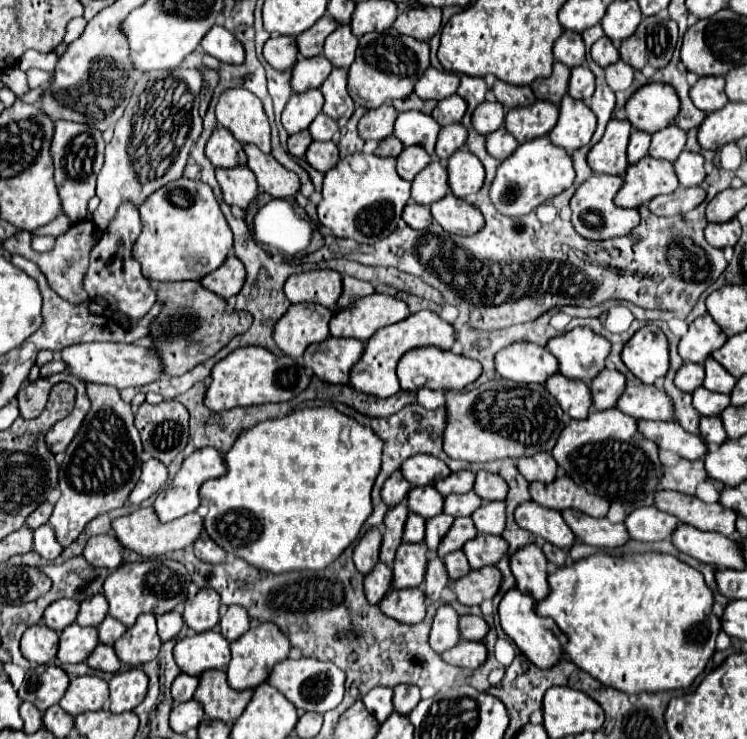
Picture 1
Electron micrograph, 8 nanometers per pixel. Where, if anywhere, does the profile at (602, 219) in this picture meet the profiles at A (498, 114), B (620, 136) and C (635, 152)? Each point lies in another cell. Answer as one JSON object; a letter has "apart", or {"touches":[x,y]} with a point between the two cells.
{"A":"apart","B":{"touches":[608,174]},"C":"apart"}

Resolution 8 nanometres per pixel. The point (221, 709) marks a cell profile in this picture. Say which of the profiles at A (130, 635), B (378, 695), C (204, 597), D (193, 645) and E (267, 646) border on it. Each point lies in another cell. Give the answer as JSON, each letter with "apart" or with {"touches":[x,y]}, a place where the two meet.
{"A":"apart","B":"apart","C":"apart","D":{"touches":[212,668]},"E":{"touches":[232,687]}}

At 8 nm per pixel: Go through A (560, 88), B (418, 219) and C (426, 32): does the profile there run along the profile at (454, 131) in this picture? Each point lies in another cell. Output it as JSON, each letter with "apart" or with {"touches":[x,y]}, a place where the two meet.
{"A":"apart","B":"apart","C":"apart"}

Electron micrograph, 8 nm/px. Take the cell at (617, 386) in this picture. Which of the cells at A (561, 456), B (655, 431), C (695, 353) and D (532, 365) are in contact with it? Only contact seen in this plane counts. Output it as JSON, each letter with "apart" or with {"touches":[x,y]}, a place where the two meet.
{"A":{"touches":[603,409]},"B":"apart","C":"apart","D":"apart"}

